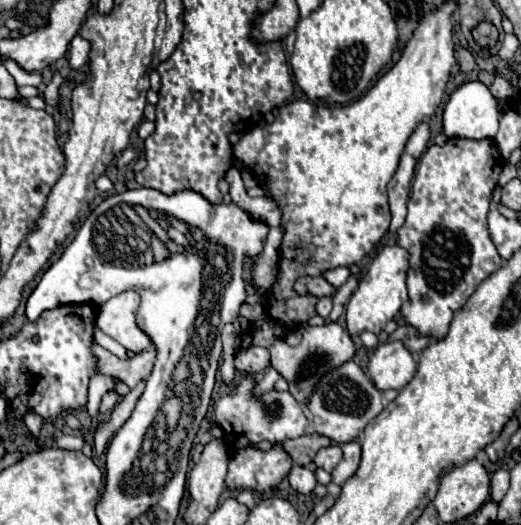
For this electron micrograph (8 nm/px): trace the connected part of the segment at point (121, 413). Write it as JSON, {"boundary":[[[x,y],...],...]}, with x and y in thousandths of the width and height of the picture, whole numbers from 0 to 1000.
{"boundary":[[[278,724],[267,728],[244,754],[232,758],[232,766],[221,773],[221,781],[217,781],[209,804],[182,827],[182,846],[179,846],[179,853],[182,853],[182,869],[194,869],[194,865],[202,861],[209,834],[213,834],[213,830],[217,830],[217,827],[244,804],[244,796],[251,792],[259,770],[263,770],[263,762],[267,762],[267,754],[274,750],[274,739],[278,739]]]}

